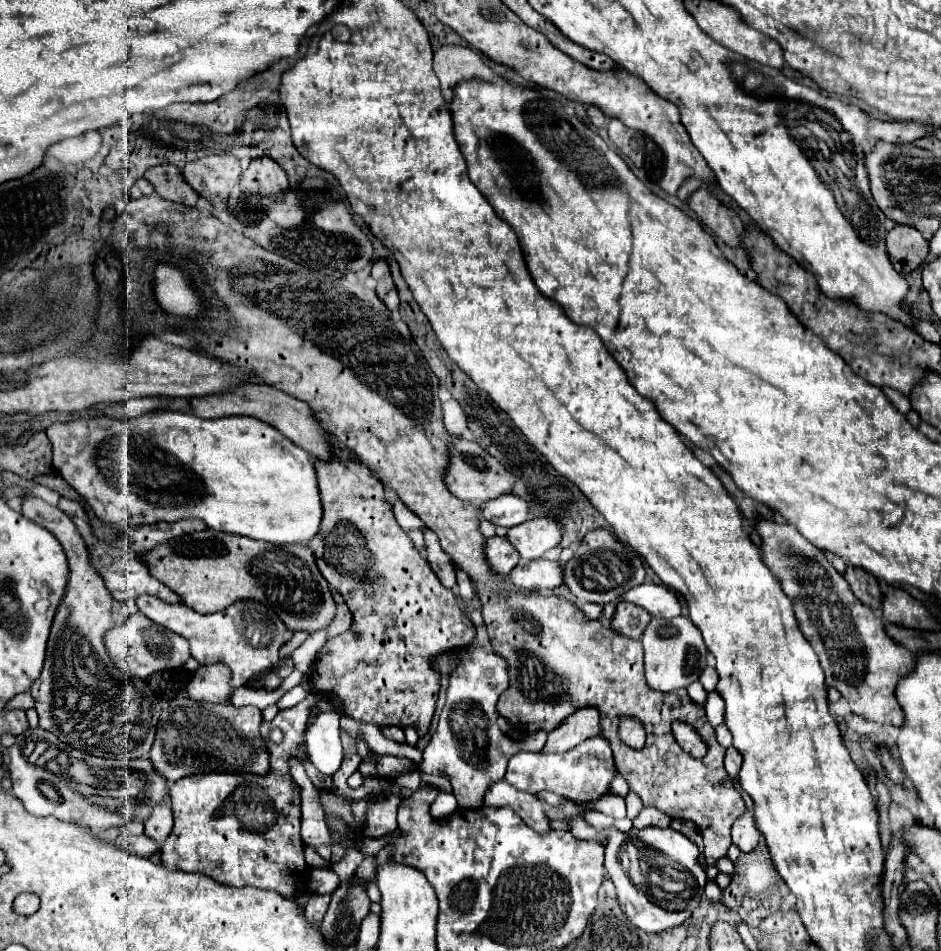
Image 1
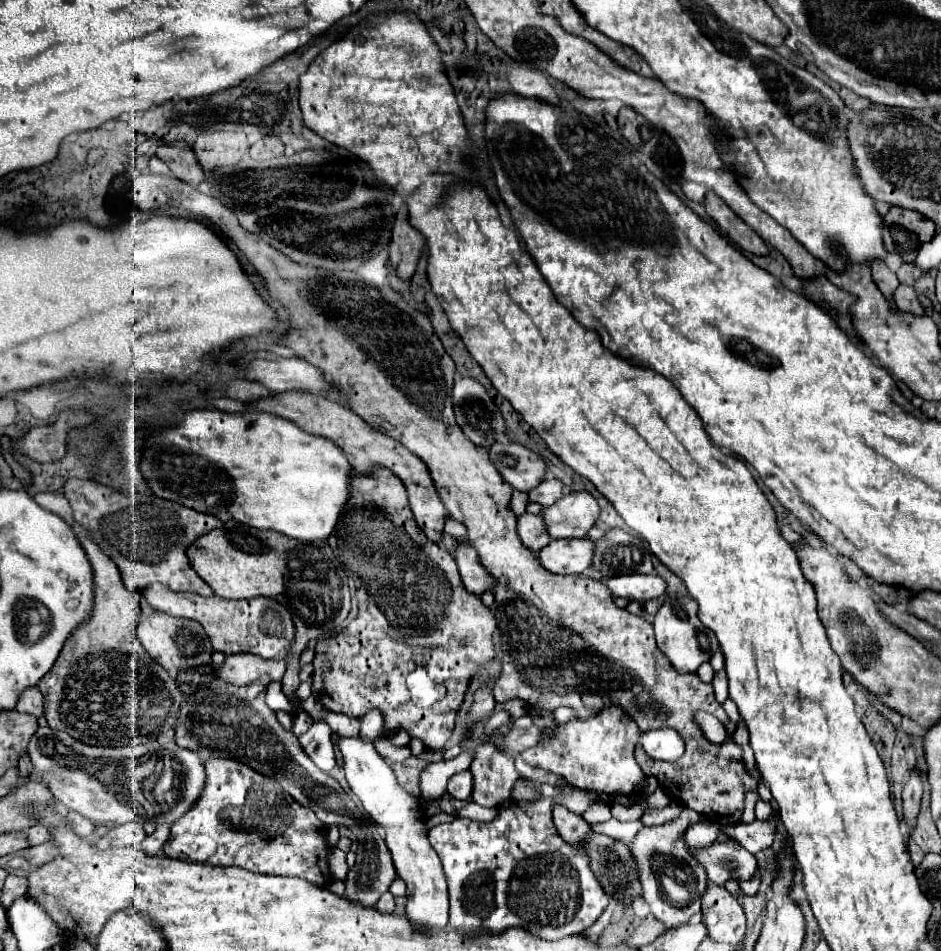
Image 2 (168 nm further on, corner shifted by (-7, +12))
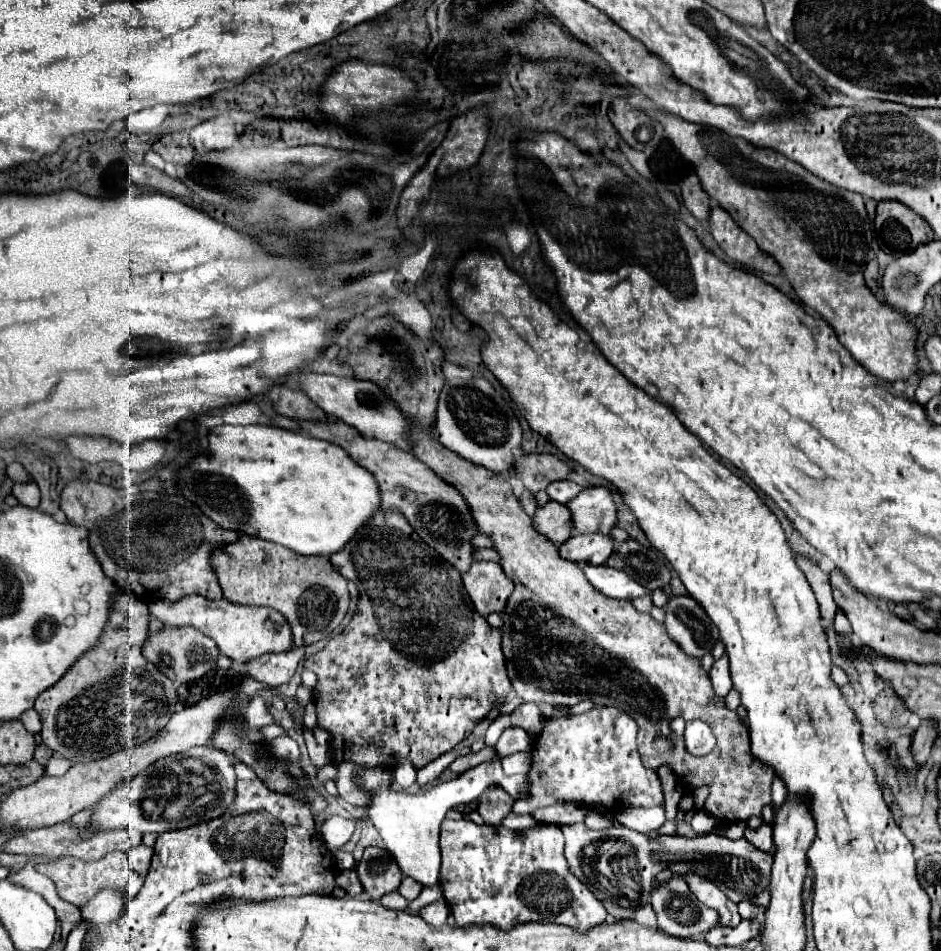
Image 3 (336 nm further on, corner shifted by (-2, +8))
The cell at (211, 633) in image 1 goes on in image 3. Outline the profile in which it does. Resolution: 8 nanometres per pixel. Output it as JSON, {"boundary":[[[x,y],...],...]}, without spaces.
{"boundary":[[[200,594],[186,596],[178,602],[154,602],[150,604],[150,612],[164,624],[164,626],[192,626],[212,638],[220,652],[236,662],[248,662],[250,658],[258,658],[270,652],[286,652],[292,648],[292,632],[276,610],[262,608],[262,606],[242,606],[222,600],[208,600]]]}

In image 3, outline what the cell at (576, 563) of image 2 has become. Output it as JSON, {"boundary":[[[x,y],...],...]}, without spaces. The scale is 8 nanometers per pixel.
{"boundary":[[[576,534],[566,544],[560,546],[562,558],[586,560],[594,564],[604,564],[614,552],[614,540],[610,534]]]}

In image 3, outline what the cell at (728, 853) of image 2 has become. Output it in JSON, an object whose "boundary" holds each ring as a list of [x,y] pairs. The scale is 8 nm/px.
{"boundary":[[[570,824],[570,826],[562,826],[564,838],[566,838],[566,860],[570,866],[570,872],[588,886],[588,890],[602,902],[602,904],[616,904],[620,908],[642,908],[650,902],[650,892],[652,892],[652,880],[654,876],[662,870],[668,868],[672,870],[672,874],[684,874],[686,870],[694,872],[694,874],[702,874],[706,878],[710,878],[716,886],[720,886],[720,890],[732,900],[732,902],[742,902],[742,900],[752,900],[756,898],[760,892],[764,892],[770,886],[770,870],[772,870],[772,862],[774,856],[770,852],[758,850],[756,846],[752,846],[746,838],[740,840],[730,840],[726,836],[716,836],[716,834],[708,834],[708,836],[696,836],[696,838],[684,838],[684,836],[664,836],[664,834],[640,834],[634,832],[626,826],[612,826],[606,830],[590,830],[584,824]]]}

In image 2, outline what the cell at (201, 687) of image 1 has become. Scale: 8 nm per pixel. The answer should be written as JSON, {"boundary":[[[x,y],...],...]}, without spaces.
{"boundary":[[[239,652],[227,656],[215,674],[217,678],[235,686],[247,686],[261,674],[269,674],[273,680],[281,680],[285,674],[285,660],[263,660],[249,652]]]}

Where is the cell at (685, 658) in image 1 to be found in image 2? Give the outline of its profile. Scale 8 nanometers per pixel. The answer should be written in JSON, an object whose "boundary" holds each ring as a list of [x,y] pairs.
{"boundary":[[[673,596],[663,602],[659,612],[653,620],[655,626],[655,638],[657,648],[667,656],[671,666],[681,674],[693,674],[703,662],[709,662],[709,658],[719,650],[719,642],[711,630],[703,626],[703,622],[697,616],[697,602],[691,596]]]}

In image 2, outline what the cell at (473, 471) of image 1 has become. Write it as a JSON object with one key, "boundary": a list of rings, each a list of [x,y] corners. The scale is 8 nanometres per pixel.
{"boundary":[[[495,442],[487,446],[487,452],[497,472],[515,490],[529,492],[543,480],[545,462],[521,444]]]}

